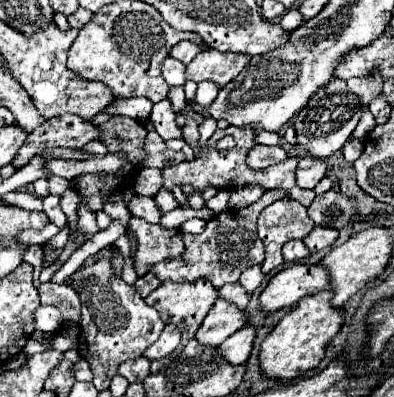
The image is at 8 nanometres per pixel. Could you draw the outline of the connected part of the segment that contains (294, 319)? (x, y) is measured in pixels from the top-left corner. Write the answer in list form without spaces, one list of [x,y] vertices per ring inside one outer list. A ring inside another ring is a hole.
[[[321,291],[317,295],[301,299],[297,307],[291,309],[277,323],[277,327],[263,339],[259,347],[259,367],[261,367],[263,377],[291,381],[319,365],[319,361],[325,355],[327,343],[343,325],[343,313],[331,307],[329,301],[331,301],[331,291]]]

